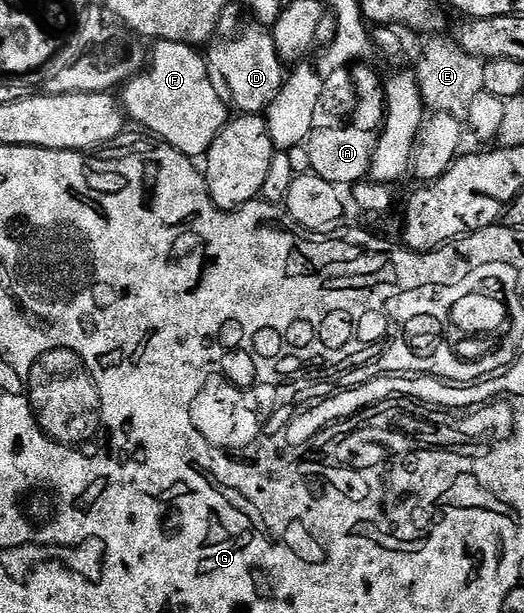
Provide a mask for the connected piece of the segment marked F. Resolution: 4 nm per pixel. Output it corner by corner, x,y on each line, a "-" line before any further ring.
165,41
159,42
155,47
158,48
152,51
148,69
135,75
121,88
121,91
123,91
122,95
120,94
120,102
125,114
133,122
135,119
140,126
147,127
154,135
159,135
162,138
159,140
163,144
172,146
185,155
198,157
202,150
203,154
208,145
217,140
218,134
226,126
228,122
226,103
218,96
218,91
214,88
215,80
212,78
211,69
204,58
203,52
198,52
201,50
195,49
188,43
168,43

